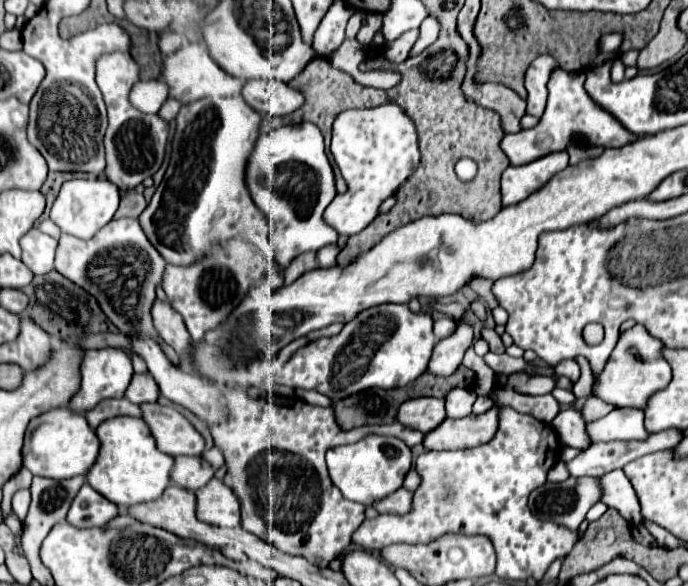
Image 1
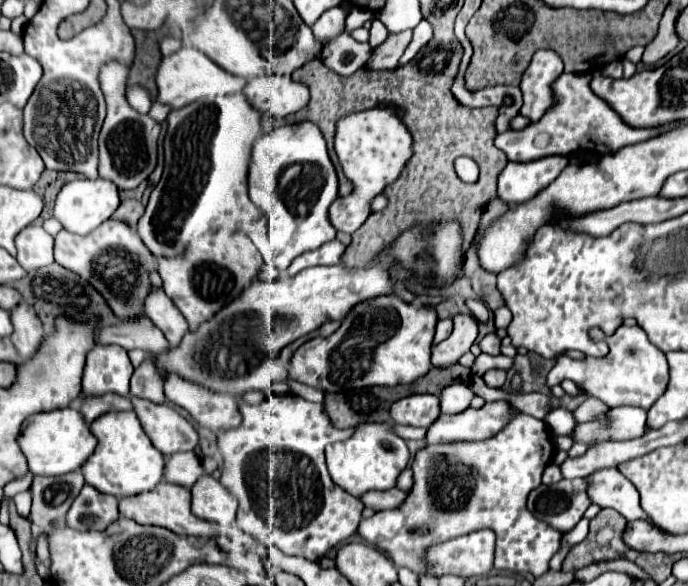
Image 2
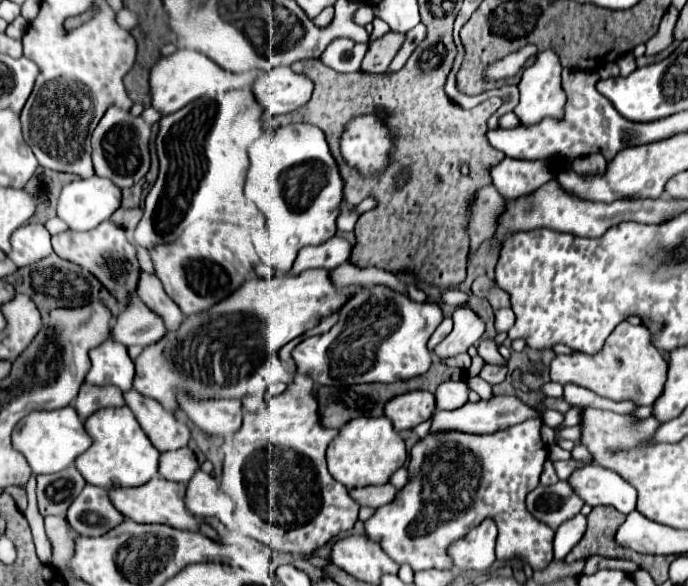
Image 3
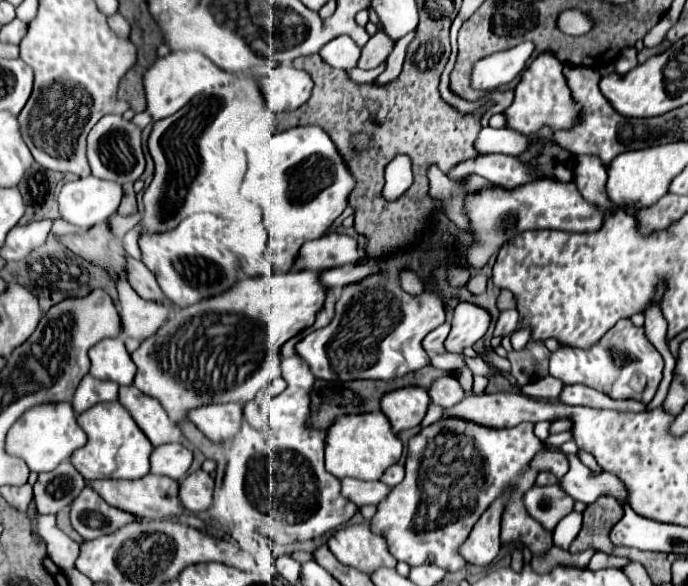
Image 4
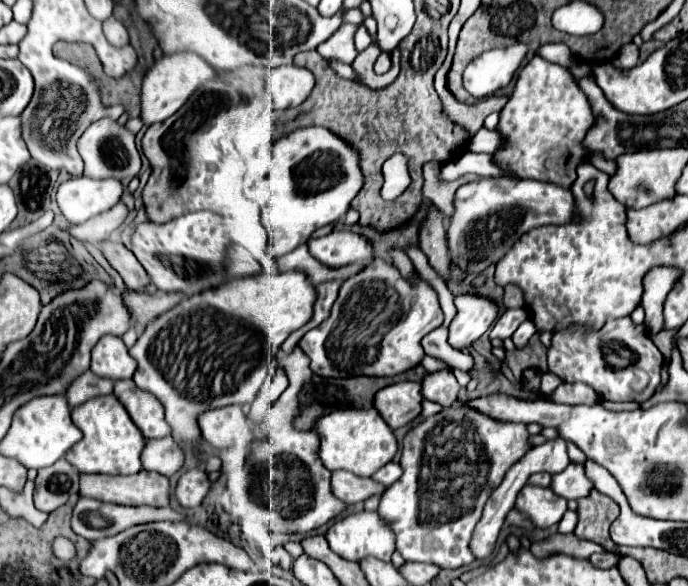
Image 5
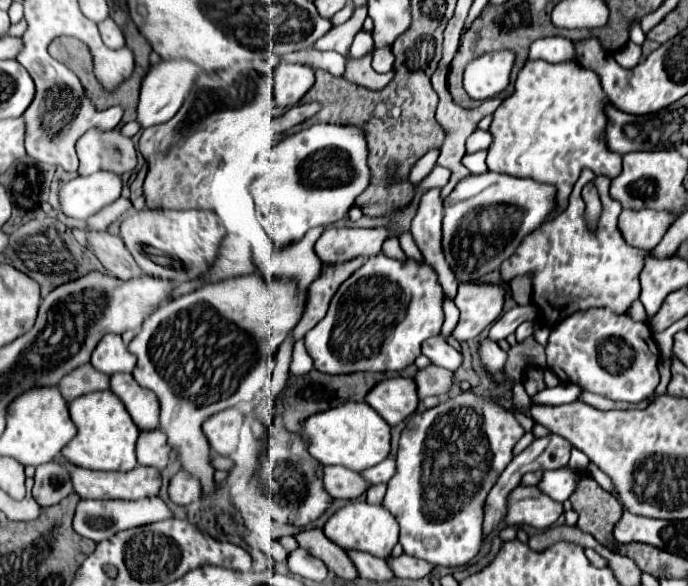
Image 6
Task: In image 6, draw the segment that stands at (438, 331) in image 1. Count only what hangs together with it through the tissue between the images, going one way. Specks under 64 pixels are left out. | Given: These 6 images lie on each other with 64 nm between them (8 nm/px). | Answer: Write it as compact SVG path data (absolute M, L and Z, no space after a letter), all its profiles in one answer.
M438 334L438 336L424 340L422 354L428 356L432 364L448 368L448 370L458 370L462 366L462 354L448 344L444 334Z

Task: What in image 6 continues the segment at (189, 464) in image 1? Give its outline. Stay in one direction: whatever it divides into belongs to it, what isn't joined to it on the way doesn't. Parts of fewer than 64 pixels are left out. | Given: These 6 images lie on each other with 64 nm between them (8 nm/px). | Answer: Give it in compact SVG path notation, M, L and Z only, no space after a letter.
M162 430L140 432L138 446L136 446L136 456L138 456L138 464L154 466L158 470L168 468L172 458L174 458L174 454L170 450L170 444L168 444L168 438Z

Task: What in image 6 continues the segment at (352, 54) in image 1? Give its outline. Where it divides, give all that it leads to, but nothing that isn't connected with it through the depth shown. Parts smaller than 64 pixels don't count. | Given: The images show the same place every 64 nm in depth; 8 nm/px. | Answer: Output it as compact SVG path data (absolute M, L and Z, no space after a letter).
M356 8L354 16L340 24L340 26L334 26L330 30L330 34L322 36L314 48L320 50L320 52L326 52L326 50L334 50L338 54L342 54L344 58L348 58L348 52L350 52L350 46L352 46L352 40L356 36L356 32L362 30L362 24L364 24L364 18L366 18L366 8Z

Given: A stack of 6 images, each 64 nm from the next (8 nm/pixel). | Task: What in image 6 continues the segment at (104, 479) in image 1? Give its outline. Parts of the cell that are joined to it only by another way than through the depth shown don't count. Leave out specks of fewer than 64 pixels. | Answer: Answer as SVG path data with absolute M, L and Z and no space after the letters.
M106 390L106 394L86 394L86 398L70 402L70 418L78 428L76 438L62 450L62 456L70 464L104 472L130 472L138 466L136 442L140 430L116 394Z

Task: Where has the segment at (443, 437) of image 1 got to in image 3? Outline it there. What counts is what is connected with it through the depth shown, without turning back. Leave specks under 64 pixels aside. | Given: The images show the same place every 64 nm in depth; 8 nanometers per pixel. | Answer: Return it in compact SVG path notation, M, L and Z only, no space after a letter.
M494 396L490 400L480 400L476 404L466 402L466 406L462 406L460 410L452 410L452 412L438 410L432 418L430 434L438 434L438 432L464 432L464 434L478 434L478 436L494 434L498 430L504 430L508 426L522 422L524 418L538 418L538 416L540 416L540 412L526 406L524 402L520 402L514 396Z

